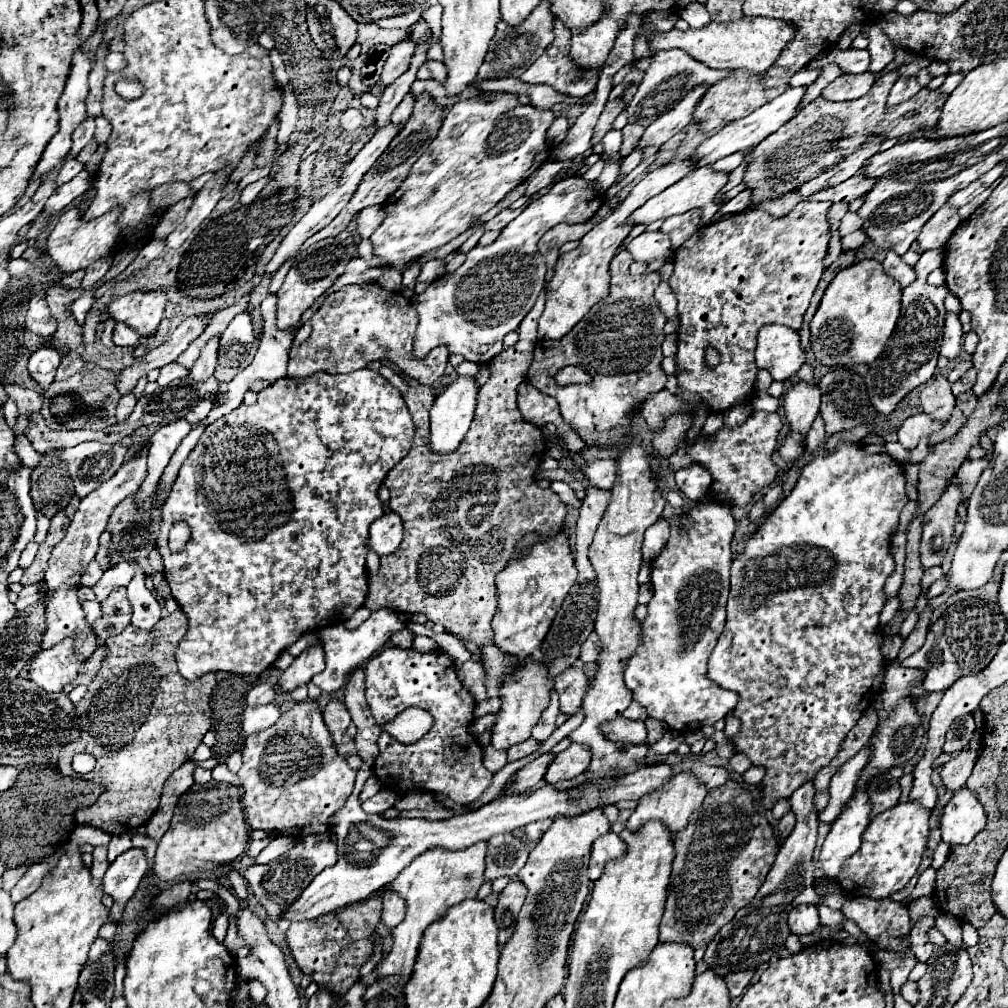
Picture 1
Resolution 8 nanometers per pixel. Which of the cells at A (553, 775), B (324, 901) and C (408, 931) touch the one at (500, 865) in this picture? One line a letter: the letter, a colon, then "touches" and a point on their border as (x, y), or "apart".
A: apart
B: touches (500, 834)
C: touches (485, 861)

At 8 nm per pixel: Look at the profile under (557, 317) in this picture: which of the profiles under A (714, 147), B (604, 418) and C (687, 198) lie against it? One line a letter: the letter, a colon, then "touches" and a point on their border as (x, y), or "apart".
A: touches (694, 160)
B: touches (609, 279)
C: touches (656, 194)

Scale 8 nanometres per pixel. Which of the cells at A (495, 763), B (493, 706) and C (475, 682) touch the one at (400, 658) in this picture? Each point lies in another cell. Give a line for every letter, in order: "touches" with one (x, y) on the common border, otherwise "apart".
A: touches (484, 764)
B: touches (474, 709)
C: touches (463, 684)

